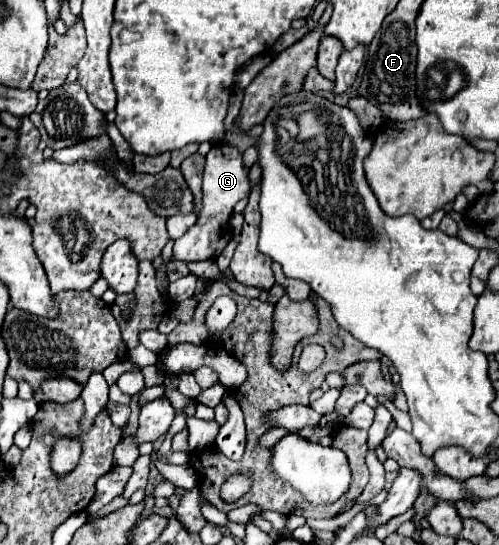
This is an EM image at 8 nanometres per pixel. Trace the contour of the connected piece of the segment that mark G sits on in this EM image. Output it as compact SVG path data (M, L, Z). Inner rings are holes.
M221 142L211 148L207 154L207 164L205 164L205 176L203 176L203 210L199 214L199 220L195 226L191 226L181 238L175 240L173 246L173 256L175 260L183 262L197 262L197 260L209 260L217 258L221 250L227 246L231 240L231 228L229 228L229 218L233 212L233 206L249 196L249 168L243 164L243 154L235 148L229 146L227 142Z

